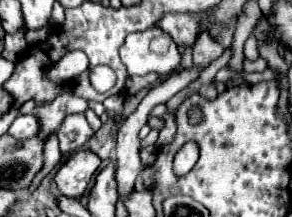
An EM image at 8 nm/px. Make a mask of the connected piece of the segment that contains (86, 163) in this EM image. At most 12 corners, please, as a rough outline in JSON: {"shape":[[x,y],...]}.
{"shape":[[79,149],[59,167],[55,187],[71,199],[87,189],[101,159]]}

